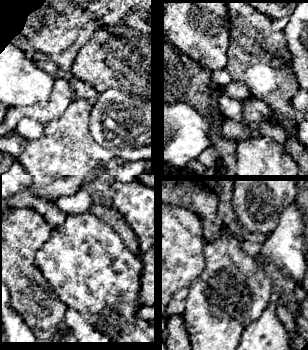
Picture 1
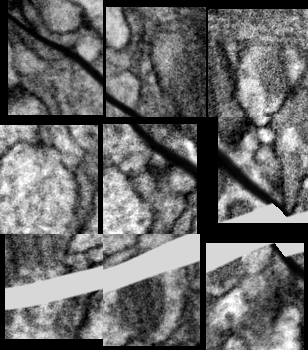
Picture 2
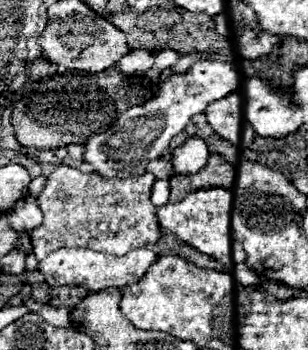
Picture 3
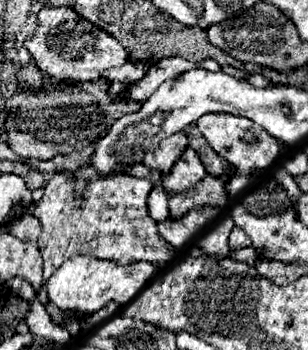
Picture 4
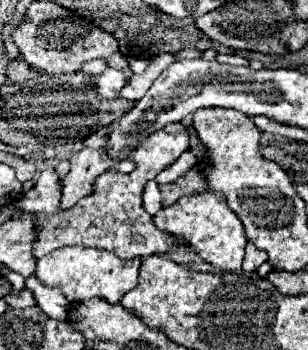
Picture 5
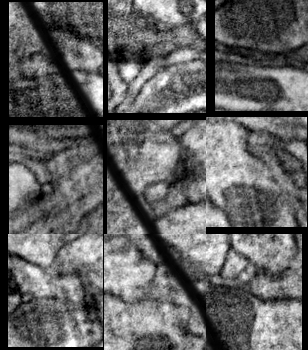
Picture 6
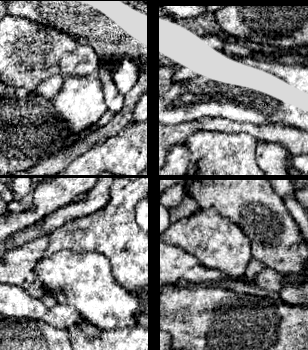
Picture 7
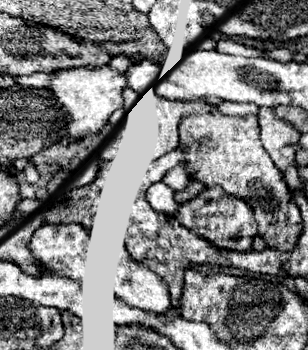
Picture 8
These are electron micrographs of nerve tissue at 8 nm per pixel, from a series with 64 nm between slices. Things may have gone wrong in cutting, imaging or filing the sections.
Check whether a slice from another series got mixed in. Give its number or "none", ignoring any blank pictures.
none

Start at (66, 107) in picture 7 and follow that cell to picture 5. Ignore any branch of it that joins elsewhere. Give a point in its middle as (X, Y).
(109, 85)

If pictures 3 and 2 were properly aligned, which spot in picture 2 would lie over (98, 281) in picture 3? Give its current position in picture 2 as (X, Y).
(53, 107)

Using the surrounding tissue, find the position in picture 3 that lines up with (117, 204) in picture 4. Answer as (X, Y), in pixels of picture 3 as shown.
(124, 199)

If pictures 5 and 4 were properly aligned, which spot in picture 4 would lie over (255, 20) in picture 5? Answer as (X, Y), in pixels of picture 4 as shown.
(264, 32)

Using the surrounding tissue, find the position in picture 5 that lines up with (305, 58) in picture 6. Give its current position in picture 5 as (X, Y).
(305, 60)

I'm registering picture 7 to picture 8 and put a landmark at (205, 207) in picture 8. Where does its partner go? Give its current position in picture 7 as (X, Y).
(199, 229)

